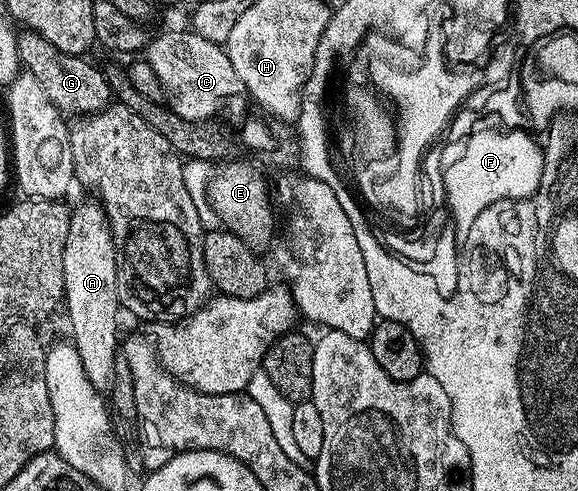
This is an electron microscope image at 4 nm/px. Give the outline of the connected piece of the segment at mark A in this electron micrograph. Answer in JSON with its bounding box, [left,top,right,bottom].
[64,203,120,390]

